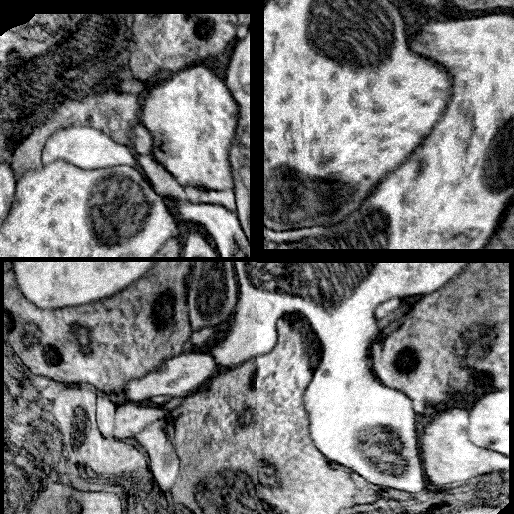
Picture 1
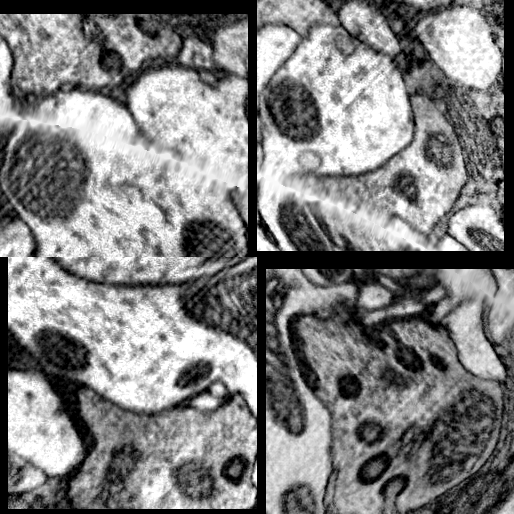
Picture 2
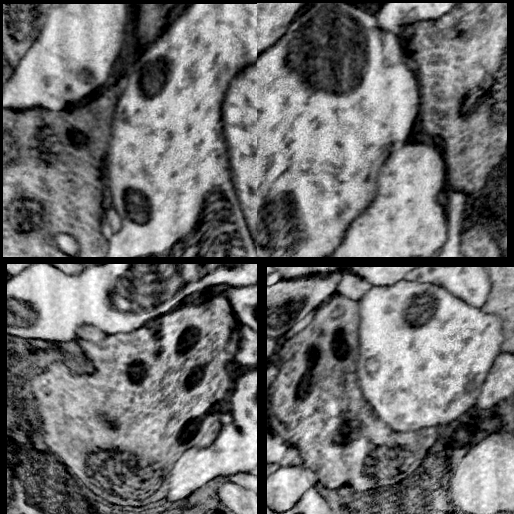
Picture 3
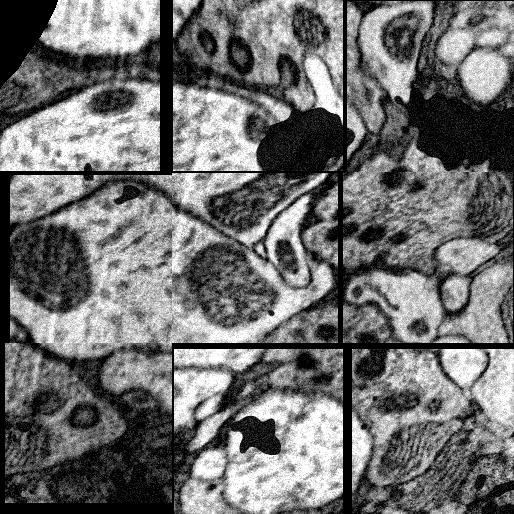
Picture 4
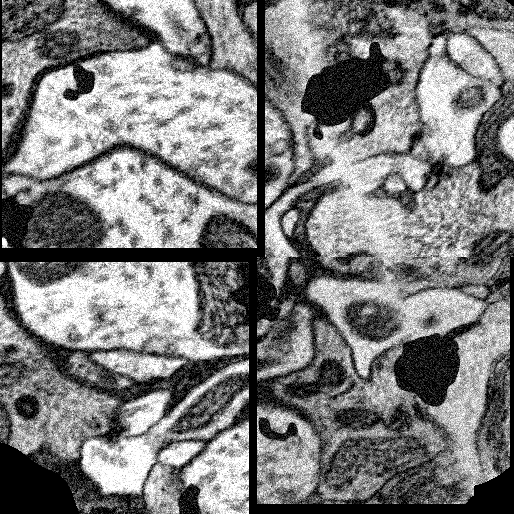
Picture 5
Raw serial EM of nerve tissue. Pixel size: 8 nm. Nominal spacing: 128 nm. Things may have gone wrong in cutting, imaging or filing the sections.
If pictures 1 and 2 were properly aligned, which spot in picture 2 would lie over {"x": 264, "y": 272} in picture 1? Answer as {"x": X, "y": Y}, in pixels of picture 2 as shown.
{"x": 272, "y": 281}

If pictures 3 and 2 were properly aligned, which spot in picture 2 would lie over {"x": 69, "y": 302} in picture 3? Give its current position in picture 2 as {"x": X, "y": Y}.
{"x": 294, "y": 468}

